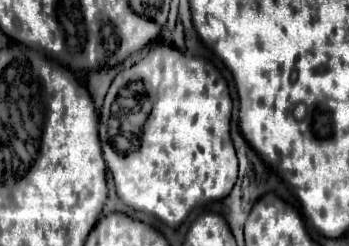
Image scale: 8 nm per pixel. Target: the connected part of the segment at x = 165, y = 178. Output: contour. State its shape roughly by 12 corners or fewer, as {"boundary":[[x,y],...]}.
{"boundary":[[154,43],[100,119],[116,193],[176,229],[232,191],[232,99]]}

